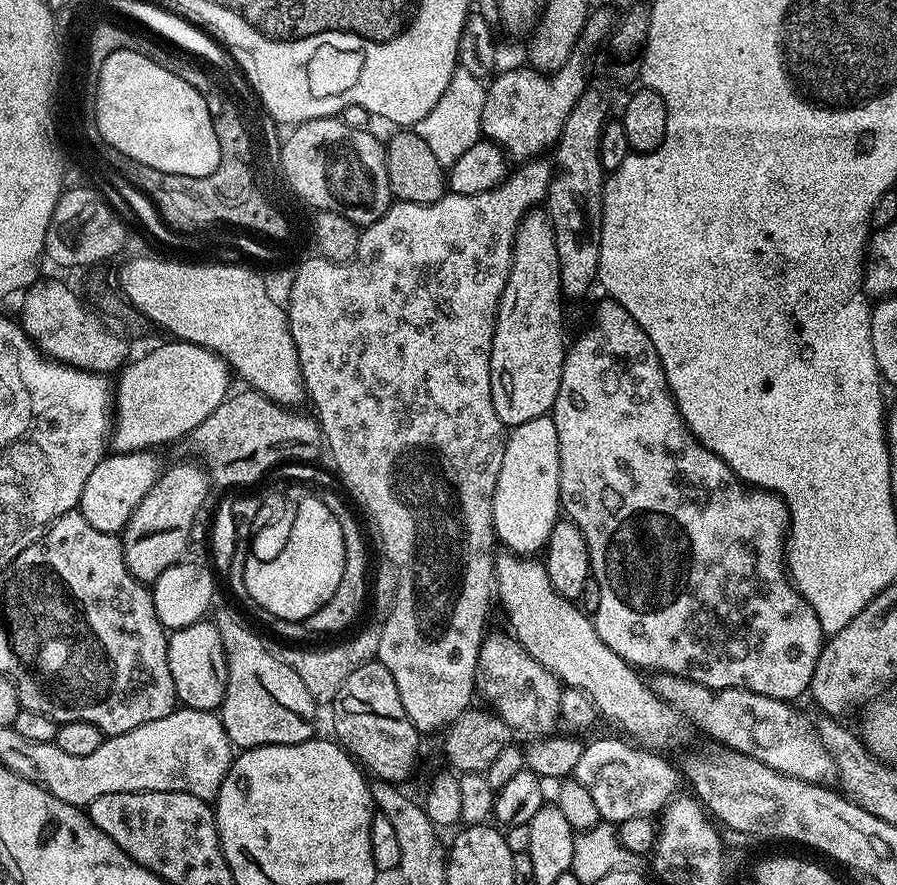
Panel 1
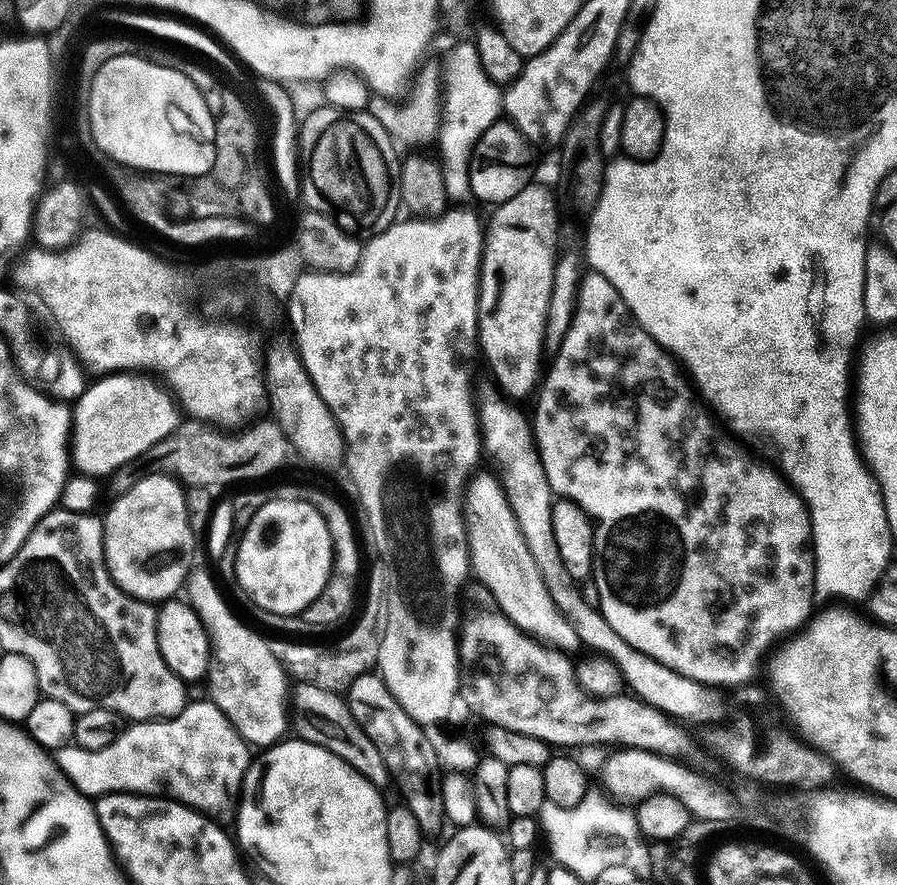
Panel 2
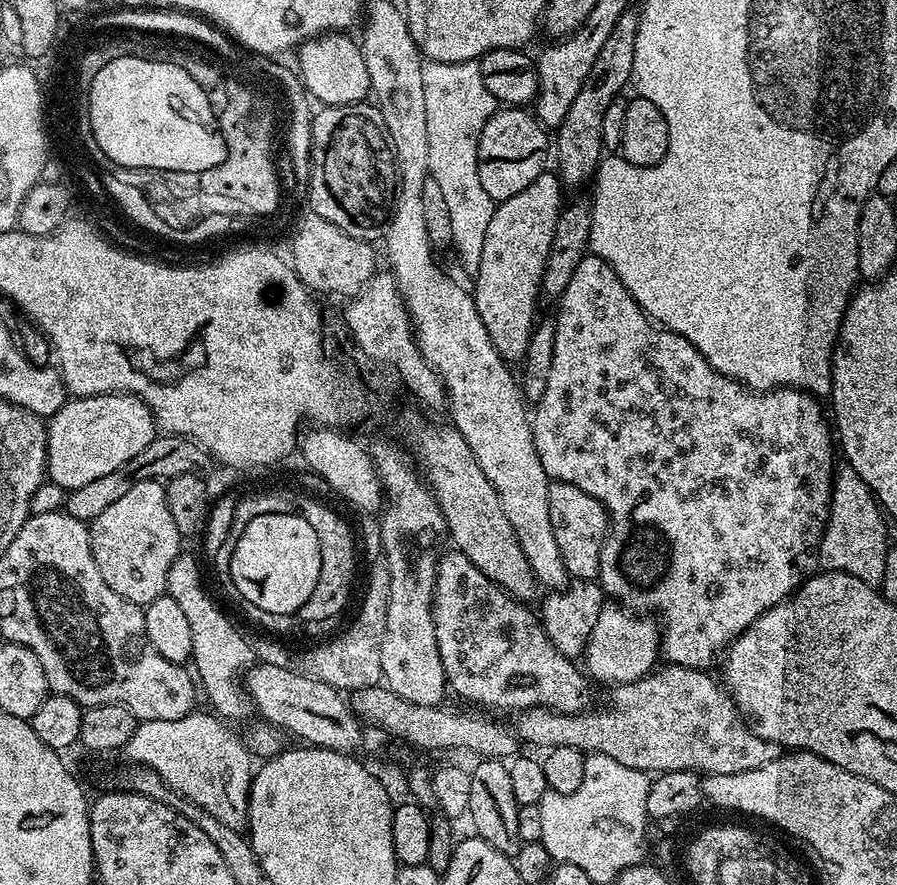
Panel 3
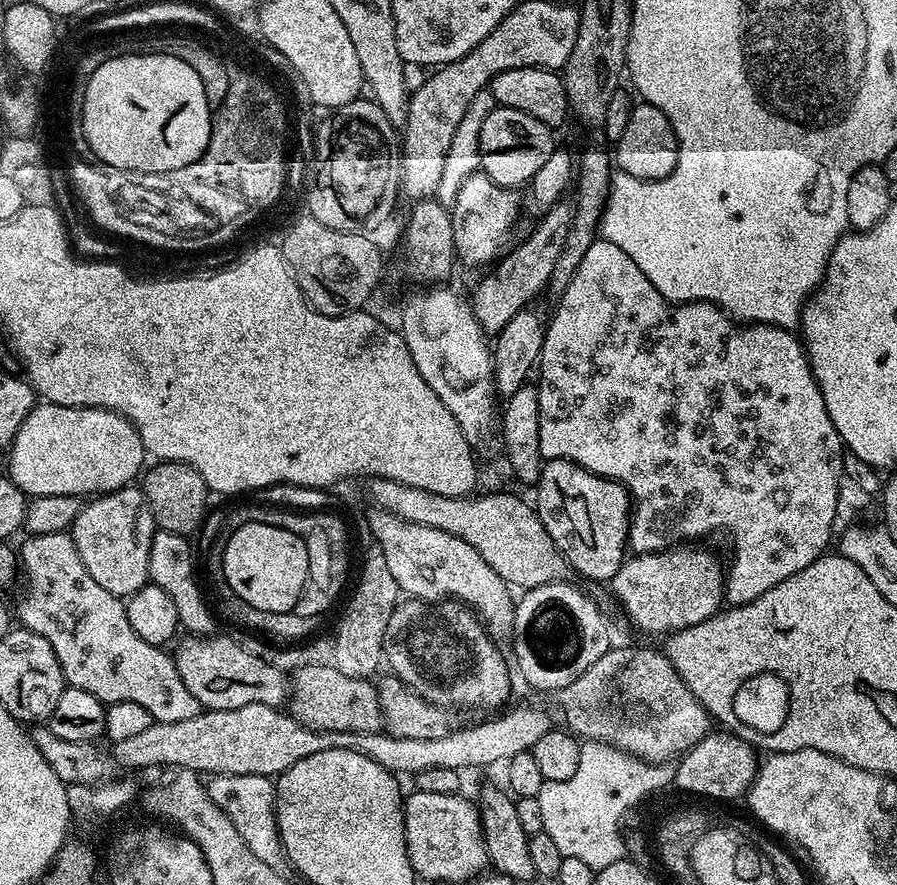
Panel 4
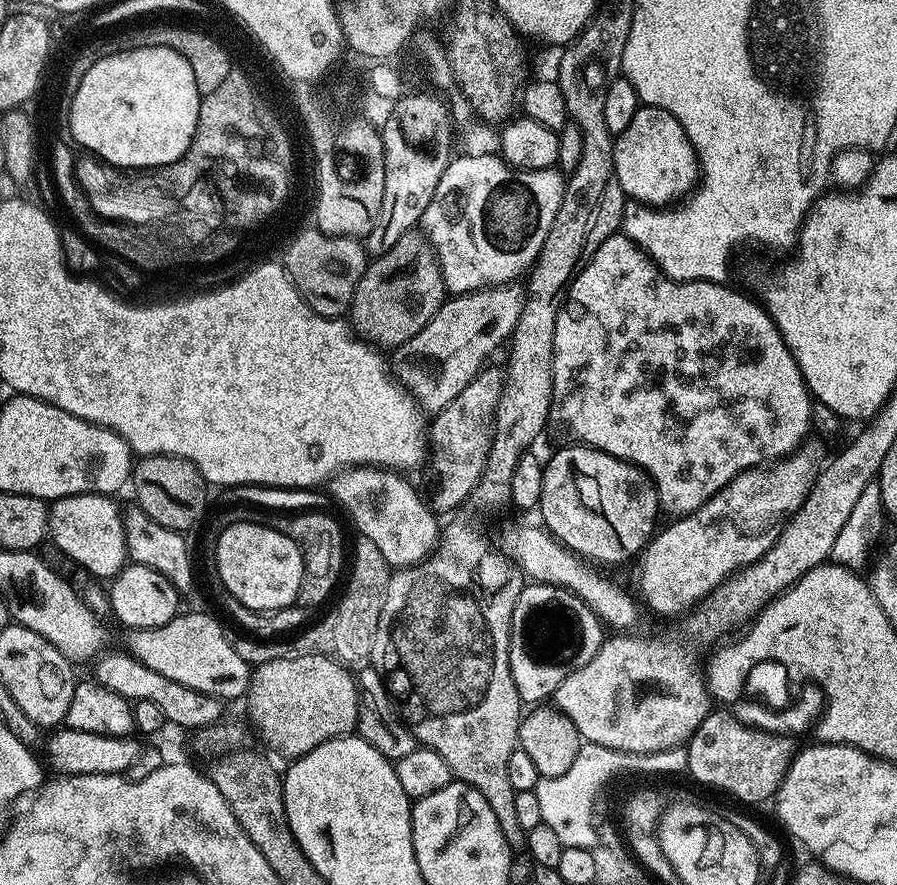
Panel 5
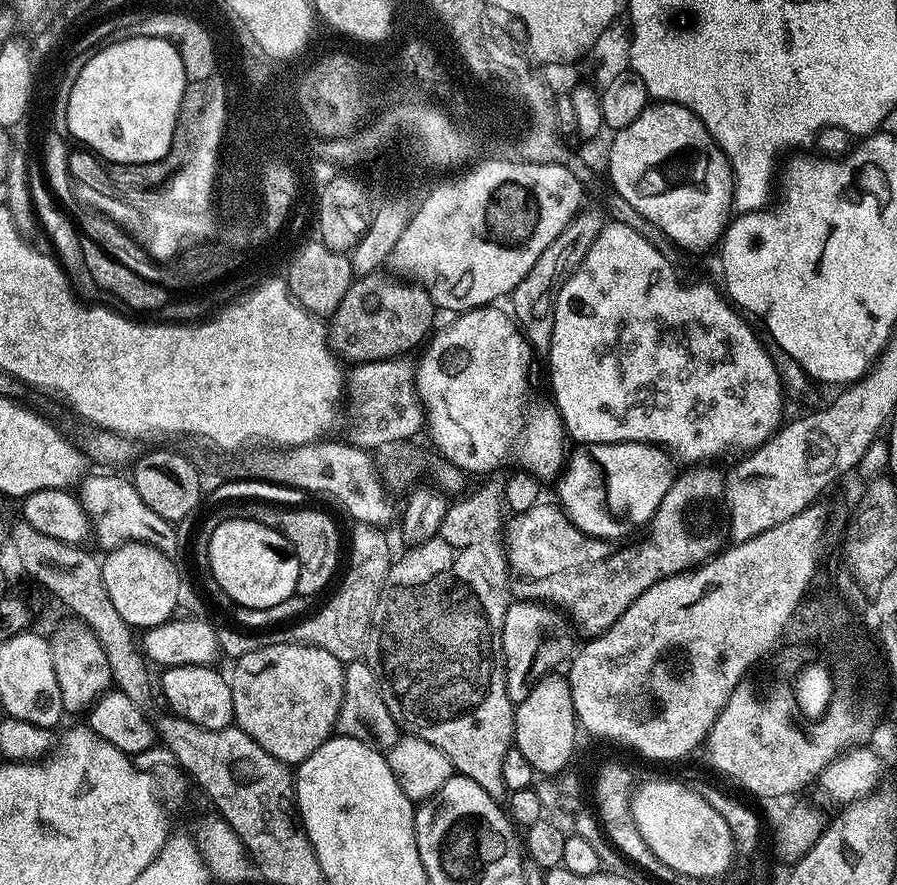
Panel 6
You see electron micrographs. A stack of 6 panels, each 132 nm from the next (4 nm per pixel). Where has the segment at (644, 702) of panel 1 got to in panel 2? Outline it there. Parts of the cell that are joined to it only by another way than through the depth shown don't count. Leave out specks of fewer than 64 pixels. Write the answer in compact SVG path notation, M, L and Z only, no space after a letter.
M479 471L471 480L466 490L465 505L468 526L470 566L476 570L481 580L483 591L494 598L496 607L514 622L528 636L534 637L549 648L555 648L565 654L572 654L581 647L574 626L554 604L546 582L534 562L534 554L522 538L522 530L512 513L504 485L488 472Z

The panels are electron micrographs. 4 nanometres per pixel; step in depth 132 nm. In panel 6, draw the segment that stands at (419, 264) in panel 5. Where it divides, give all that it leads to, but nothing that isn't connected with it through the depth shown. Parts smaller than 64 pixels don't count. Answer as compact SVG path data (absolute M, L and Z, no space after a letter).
M379 270L368 276L356 276L350 290L346 290L346 298L342 298L342 302L338 302L338 310L334 310L330 323L327 325L328 343L331 344L332 351L341 361L349 360L349 365L355 366L375 360L403 357L411 348L418 347L417 349L419 349L433 331L434 305L428 291L411 279L398 278L402 280L395 280L394 277L383 276L383 274L384 272Z

